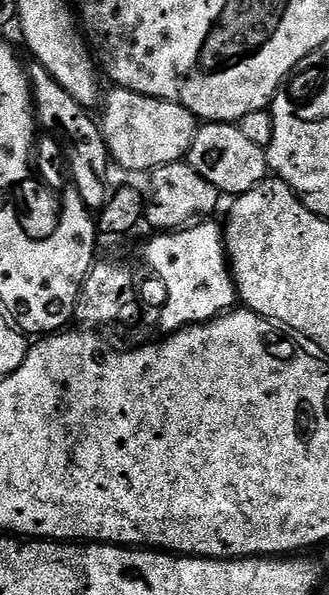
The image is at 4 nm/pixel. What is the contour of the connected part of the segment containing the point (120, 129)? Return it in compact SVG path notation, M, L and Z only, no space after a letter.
M114 86L112 90L110 95L108 92L104 96L99 126L112 162L120 170L122 167L125 171L152 173L163 165L180 163L188 156L197 136L197 116L192 115L182 103L147 97L125 87Z

